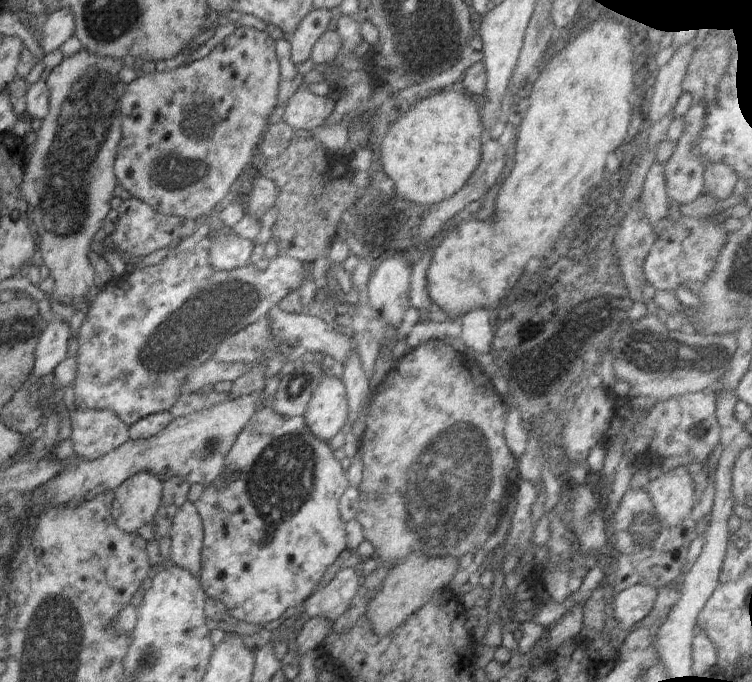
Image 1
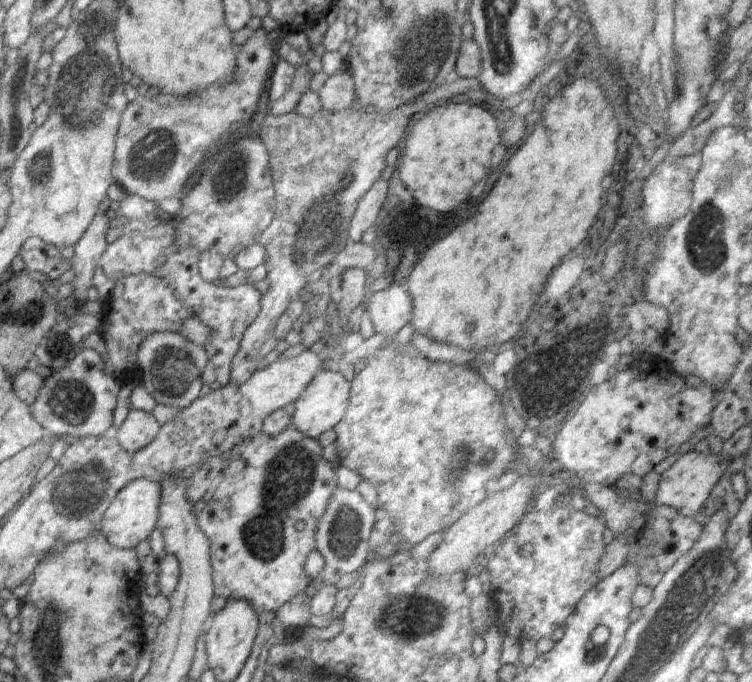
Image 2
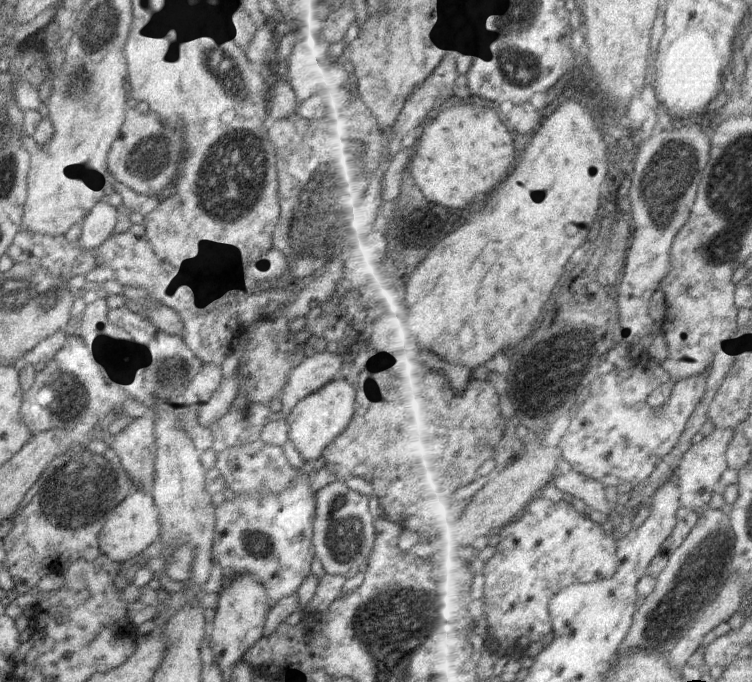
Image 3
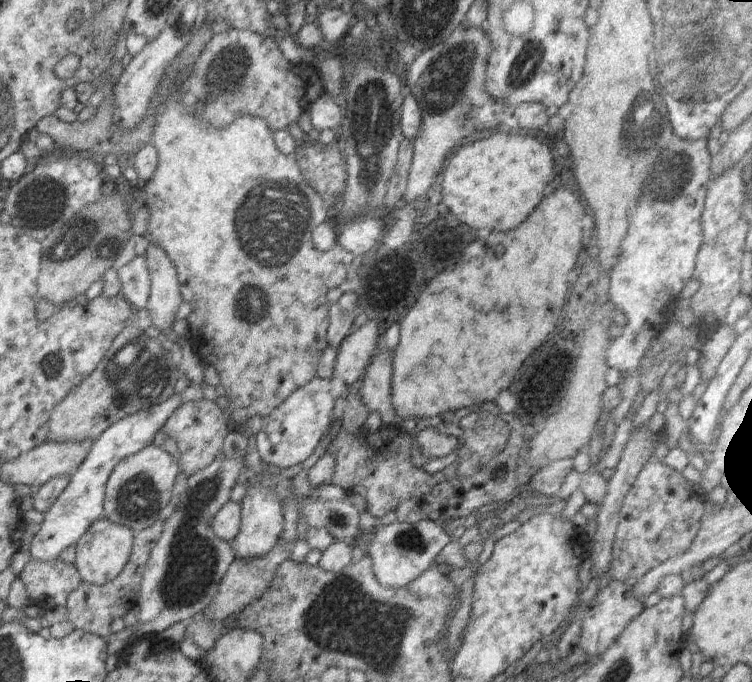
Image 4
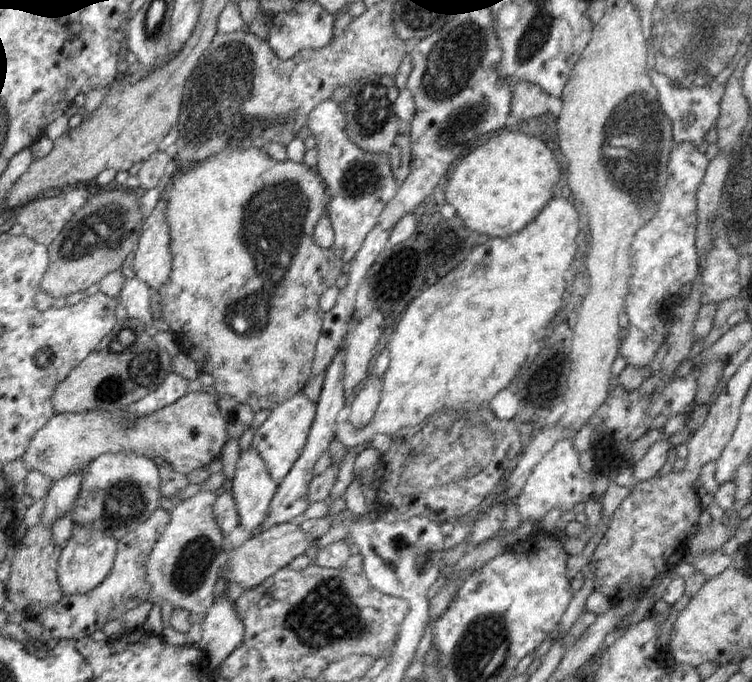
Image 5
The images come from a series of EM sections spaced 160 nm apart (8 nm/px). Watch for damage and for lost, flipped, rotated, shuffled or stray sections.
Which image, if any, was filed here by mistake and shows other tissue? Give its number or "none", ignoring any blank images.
none

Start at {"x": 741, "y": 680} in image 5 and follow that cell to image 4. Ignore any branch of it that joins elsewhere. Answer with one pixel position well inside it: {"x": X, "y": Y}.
{"x": 739, "y": 680}

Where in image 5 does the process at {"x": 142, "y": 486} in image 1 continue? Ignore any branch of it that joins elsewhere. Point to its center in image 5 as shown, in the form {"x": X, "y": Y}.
{"x": 86, "y": 562}

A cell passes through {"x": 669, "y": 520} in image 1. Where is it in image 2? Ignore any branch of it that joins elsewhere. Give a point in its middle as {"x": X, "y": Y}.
{"x": 687, "y": 486}

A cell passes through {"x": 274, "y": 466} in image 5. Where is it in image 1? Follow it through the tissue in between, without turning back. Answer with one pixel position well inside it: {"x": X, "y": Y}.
{"x": 327, "y": 414}

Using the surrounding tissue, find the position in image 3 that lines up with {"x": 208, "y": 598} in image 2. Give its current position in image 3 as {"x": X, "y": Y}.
{"x": 209, "y": 603}

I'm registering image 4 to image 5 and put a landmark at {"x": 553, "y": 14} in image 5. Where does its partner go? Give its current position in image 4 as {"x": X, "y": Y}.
{"x": 557, "y": 24}

